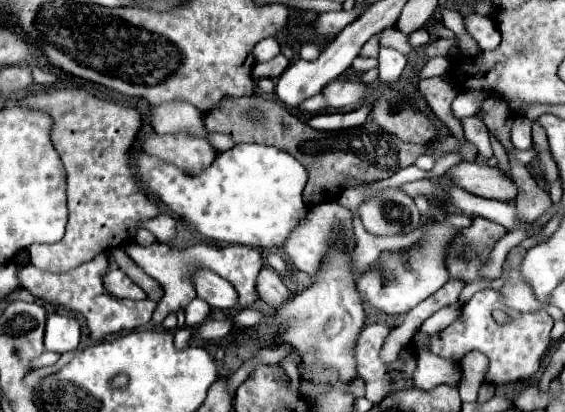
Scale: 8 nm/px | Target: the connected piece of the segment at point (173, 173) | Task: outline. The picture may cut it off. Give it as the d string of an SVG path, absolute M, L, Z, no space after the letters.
M235 145L219 153L211 167L197 175L185 175L175 165L151 157L145 151L139 151L135 161L143 183L207 239L261 249L279 247L307 213L301 199L307 171L295 157L269 145Z

